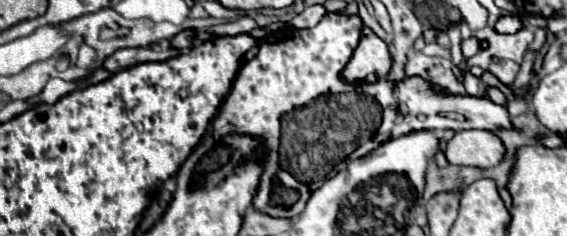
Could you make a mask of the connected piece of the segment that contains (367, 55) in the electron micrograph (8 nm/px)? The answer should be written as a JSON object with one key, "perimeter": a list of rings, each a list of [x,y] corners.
{"perimeter":[[[368,34],[368,36],[362,36],[342,76],[352,84],[376,82],[376,80],[388,78],[390,68],[392,68],[392,56],[390,56],[388,44],[376,34]]]}

